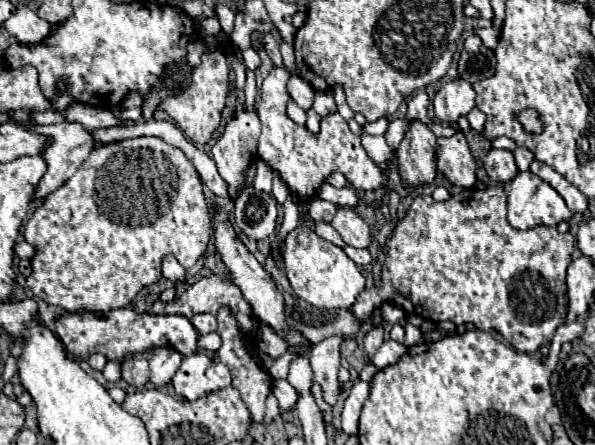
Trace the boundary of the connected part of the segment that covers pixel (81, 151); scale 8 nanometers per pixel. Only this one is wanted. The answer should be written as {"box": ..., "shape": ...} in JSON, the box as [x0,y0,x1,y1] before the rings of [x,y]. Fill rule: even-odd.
{"box":[17,120,102,198],"shape":[[[29,120],[17,123],[25,126],[32,132],[40,132],[40,134],[52,136],[50,148],[44,150],[44,160],[46,160],[46,164],[48,164],[48,170],[46,170],[44,178],[40,180],[40,184],[36,186],[34,198],[44,198],[44,196],[48,196],[50,192],[54,192],[56,188],[60,188],[60,184],[64,184],[64,182],[82,166],[82,162],[88,158],[88,154],[90,154],[94,148],[102,146],[102,144],[92,136],[92,132],[86,130],[86,128],[84,128],[82,124],[78,124],[78,122],[68,122],[68,120],[64,120],[64,122],[60,122],[60,124],[50,124],[50,126],[40,126],[40,124]]]}

